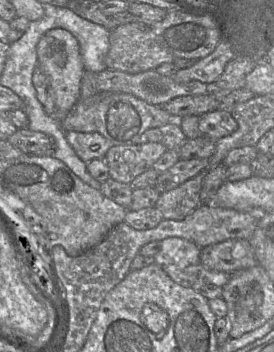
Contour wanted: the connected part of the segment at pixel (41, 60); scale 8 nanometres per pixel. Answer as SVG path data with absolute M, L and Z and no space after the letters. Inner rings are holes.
M55 28L48 30L41 37L36 51L38 64L46 76L48 76L54 92L57 117L62 120L62 117L74 107L80 97L84 63L81 57L79 43L69 31L62 28Z

